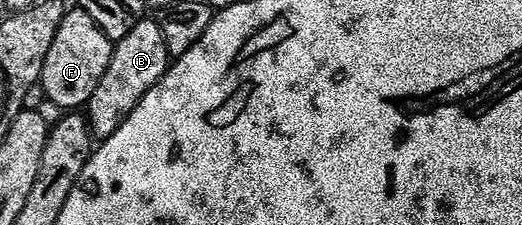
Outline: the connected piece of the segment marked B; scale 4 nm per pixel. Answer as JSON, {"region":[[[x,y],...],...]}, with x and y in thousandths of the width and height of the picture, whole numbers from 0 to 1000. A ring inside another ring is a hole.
{"region":[[[289,71],[276,76],[228,187],[218,191],[213,227],[213,280],[170,458],[170,538],[174,591],[195,622],[216,604],[226,569],[259,484],[262,462],[303,373],[331,289],[331,244],[316,196],[310,111],[295,98]]]}

